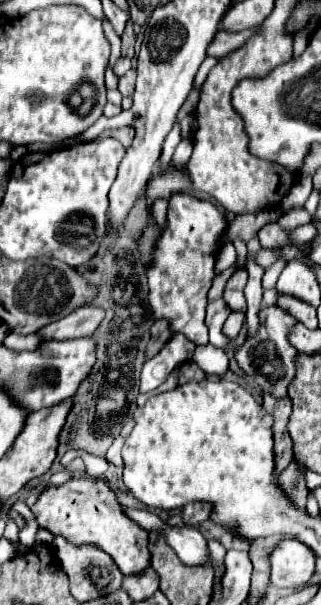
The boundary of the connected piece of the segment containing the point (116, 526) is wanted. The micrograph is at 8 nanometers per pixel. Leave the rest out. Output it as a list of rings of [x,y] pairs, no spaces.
[[[71,480],[63,486],[49,484],[39,500],[31,506],[37,524],[71,544],[91,544],[107,552],[123,574],[137,574],[149,566],[147,532],[133,524],[117,502],[115,492],[105,482]]]

